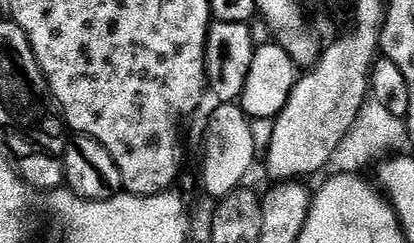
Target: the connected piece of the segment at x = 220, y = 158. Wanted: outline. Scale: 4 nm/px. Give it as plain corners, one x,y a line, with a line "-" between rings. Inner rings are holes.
224,102
215,105
210,119
206,122
206,151
202,154
202,186
214,200
227,198
233,190
239,189
254,166
254,153
258,146
254,143
251,119
242,111
241,105

